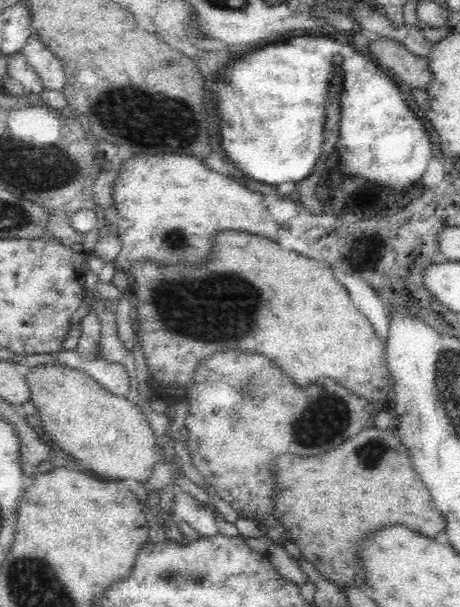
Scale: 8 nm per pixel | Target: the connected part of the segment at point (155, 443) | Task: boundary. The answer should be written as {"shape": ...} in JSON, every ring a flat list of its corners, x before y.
{"shape":[[61,364,34,367,24,371,24,374,30,388,30,400,38,409,35,421,37,428,57,450,62,450,69,458,90,462,92,472,103,477,104,481,132,479,145,484,152,476,154,466,158,462,164,463,159,438,144,413,126,396,113,394,85,372]]}

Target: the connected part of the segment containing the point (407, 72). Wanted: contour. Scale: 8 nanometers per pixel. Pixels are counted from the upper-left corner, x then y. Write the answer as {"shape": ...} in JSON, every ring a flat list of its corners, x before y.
{"shape":[[378,38,372,40,369,48,374,52,382,67,389,68,411,90,428,90,432,84,432,71,427,57,419,57,406,50,399,42]]}

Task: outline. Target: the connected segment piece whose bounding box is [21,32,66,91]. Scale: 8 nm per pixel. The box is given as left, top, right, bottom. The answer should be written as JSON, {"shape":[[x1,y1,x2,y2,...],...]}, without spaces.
{"shape":[[38,32,30,35,21,53,38,73,44,88,51,91,62,90,66,84,62,61,50,50,50,47,46,46,46,41,38,35]]}

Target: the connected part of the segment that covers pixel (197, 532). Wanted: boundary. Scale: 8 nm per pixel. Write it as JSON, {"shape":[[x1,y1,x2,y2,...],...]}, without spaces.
{"shape":[[177,491,173,507,175,518,187,523,192,530,191,536,212,538,221,534,212,512,204,509,200,501,194,500,184,491]]}

